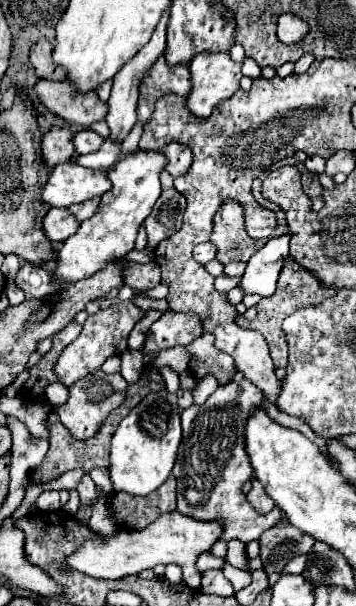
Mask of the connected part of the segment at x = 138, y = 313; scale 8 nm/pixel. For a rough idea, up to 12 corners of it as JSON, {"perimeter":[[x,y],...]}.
{"perimeter":[[132,301],[96,311],[54,367],[70,387],[124,353],[144,311]]}

